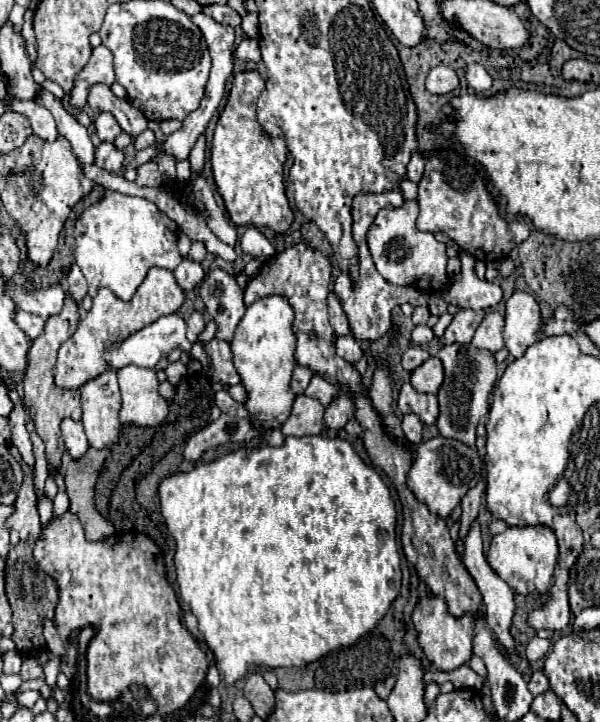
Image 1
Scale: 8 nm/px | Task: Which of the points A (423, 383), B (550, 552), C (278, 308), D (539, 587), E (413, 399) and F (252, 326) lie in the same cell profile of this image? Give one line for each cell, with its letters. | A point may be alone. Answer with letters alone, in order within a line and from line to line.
A
B D
C F
E

